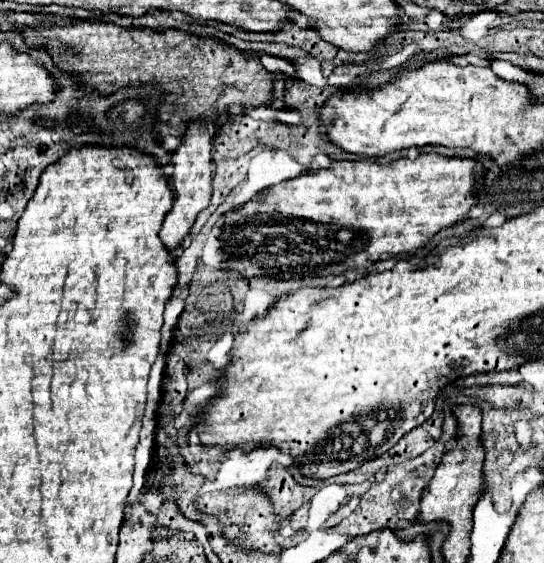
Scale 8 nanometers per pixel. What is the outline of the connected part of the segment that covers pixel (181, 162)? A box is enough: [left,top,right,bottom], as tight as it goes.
[160,123,214,251]

